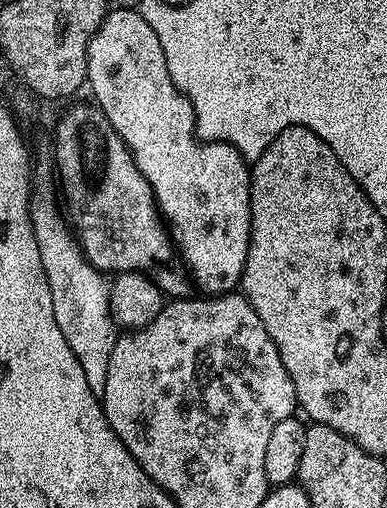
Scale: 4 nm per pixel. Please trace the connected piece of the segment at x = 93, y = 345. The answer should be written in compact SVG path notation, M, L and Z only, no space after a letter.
M52 170L41 175L42 203L31 207L33 232L39 245L39 257L43 261L43 273L51 289L51 309L55 309L55 325L59 325L71 353L79 357L87 385L100 397L107 385L107 365L111 365L111 349L115 342L115 324L109 313L110 280L106 272L97 271L85 259L81 244L75 238L62 208L52 203L55 199L55 175Z

